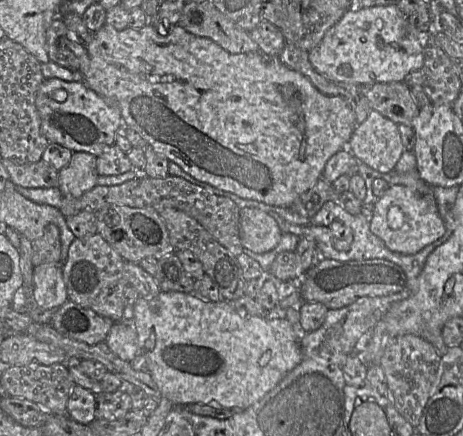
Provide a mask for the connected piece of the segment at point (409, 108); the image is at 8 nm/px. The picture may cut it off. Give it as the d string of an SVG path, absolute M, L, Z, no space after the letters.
M404 82L380 83L360 88L371 110L395 122L412 127L420 108Z

